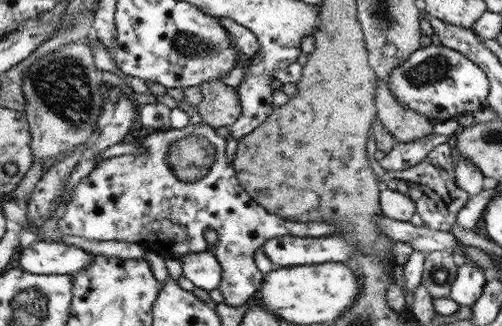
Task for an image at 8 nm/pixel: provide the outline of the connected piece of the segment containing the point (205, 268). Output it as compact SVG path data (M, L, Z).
M190 252L180 257L183 275L196 287L210 292L218 288L221 280L221 265L212 252Z

